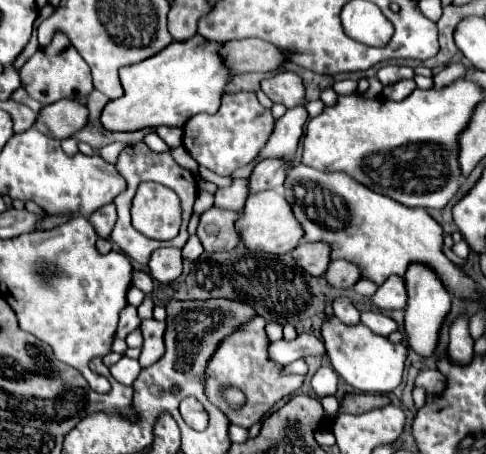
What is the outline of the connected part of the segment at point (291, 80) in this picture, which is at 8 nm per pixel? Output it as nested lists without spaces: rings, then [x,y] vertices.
[[[284,71],[284,73],[276,73],[270,79],[262,81],[262,91],[272,99],[272,103],[282,103],[286,109],[304,105],[304,83],[302,79],[292,73],[292,71]]]

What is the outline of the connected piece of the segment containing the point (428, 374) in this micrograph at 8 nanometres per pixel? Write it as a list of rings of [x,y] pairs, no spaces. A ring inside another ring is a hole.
[[[434,369],[434,371],[422,371],[416,377],[414,389],[416,387],[422,387],[426,391],[426,395],[440,395],[446,389],[446,379],[442,377],[442,373],[438,369]]]

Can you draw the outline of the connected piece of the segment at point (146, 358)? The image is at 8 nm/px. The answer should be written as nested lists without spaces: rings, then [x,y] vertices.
[[[146,319],[142,321],[140,329],[144,335],[144,345],[142,345],[142,355],[138,361],[142,367],[148,367],[148,365],[154,365],[164,355],[166,323],[160,323],[156,319]]]

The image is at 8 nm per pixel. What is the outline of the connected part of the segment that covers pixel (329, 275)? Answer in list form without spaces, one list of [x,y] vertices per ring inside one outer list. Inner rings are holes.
[[[332,261],[324,273],[324,279],[336,289],[350,289],[360,279],[360,273],[350,261]]]

